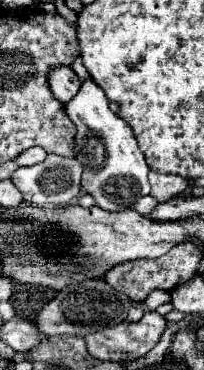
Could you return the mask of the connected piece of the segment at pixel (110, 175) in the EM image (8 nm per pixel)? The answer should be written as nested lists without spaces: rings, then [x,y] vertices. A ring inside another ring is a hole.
[[[91,78],[83,82],[81,90],[65,106],[65,110],[77,126],[75,148],[77,160],[83,166],[81,186],[87,194],[95,198],[97,206],[109,212],[117,212],[133,206],[133,196],[149,194],[149,166],[143,158],[143,152],[139,150],[127,122],[123,122],[117,114],[109,110],[109,100],[105,92]]]

